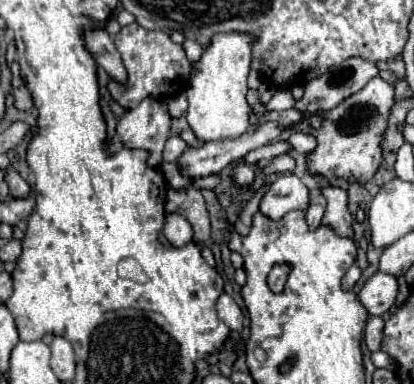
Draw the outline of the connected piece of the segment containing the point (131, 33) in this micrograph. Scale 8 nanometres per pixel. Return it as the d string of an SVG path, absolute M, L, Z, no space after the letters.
M130 24L116 34L114 44L122 54L124 66L128 70L128 82L124 86L110 82L110 94L126 110L136 108L146 96L172 98L186 88L190 80L190 62L184 54L184 48L180 44L174 44L166 32L146 30L140 24Z

